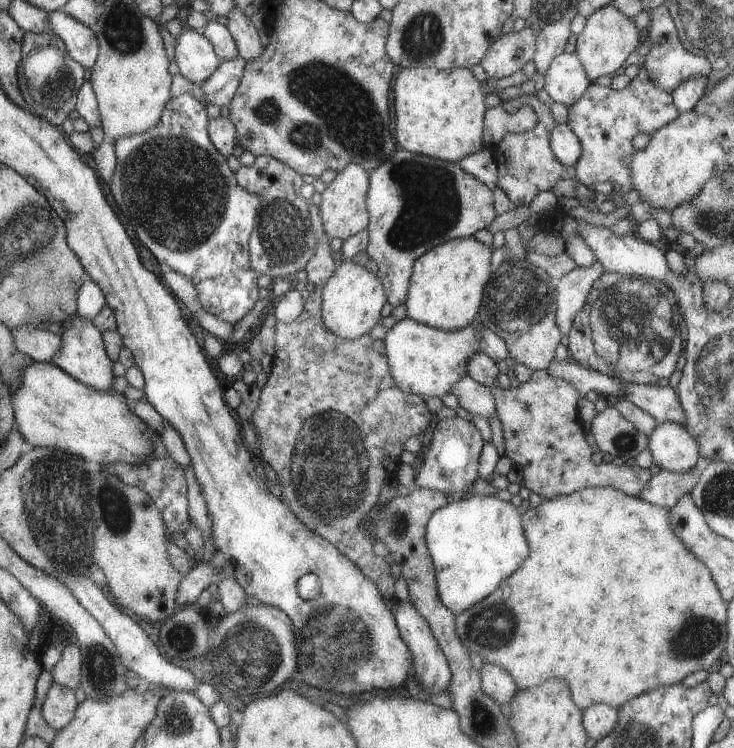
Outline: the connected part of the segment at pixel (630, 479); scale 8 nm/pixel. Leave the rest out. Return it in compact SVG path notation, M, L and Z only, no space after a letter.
M536 370L532 372L527 382L521 383L517 388L511 385L508 389L502 390L493 386L489 390L493 395L496 416L503 431L504 456L508 456L513 465L521 470L521 486L538 494L543 501L558 496L567 496L587 487L611 487L631 497L637 497L650 481L652 476L649 469L642 469L636 464L633 466L625 466L620 462L593 464L589 460L591 448L583 440L583 430L577 418L577 398L580 396L570 382L553 378L546 370Z

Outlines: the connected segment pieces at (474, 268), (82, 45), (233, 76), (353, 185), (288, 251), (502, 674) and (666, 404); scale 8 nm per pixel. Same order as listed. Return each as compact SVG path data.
M479 230L469 237L454 238L435 245L414 262L406 292L405 314L407 318L443 330L459 330L470 325L483 300L483 288L489 280L489 258L491 258L492 235Z
M64 8L50 13L48 21L54 34L66 42L72 57L91 71L100 53L100 42L95 29L73 18Z
M239 56L222 61L214 73L199 85L209 104L219 107L230 104L245 73L245 64L246 61Z
M351 163L340 170L335 178L320 193L318 211L322 222L322 229L327 238L341 238L344 241L349 236L366 228L370 222L370 213L366 209L366 192L369 188L370 173L362 166Z
M257 155L251 166L241 165L235 171L237 184L247 192L259 195L260 204L255 224L248 236L249 268L257 277L270 276L271 280L294 282L294 275L304 268L312 257L317 240L310 238L310 200L299 194L304 182L301 175L289 165L267 155Z
M483 663L477 671L481 675L482 690L495 702L507 704L516 693L518 686L503 667Z
M625 383L621 398L647 411L657 423L669 421L684 426L685 415L678 401L678 395L666 383Z

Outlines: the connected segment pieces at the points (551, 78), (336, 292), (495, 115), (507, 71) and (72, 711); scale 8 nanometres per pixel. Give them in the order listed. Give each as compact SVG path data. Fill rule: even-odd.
M561 52L547 67L542 88L554 102L569 107L589 88L586 69L578 54Z
M349 260L335 267L331 276L322 286L323 324L333 333L344 339L356 339L367 334L379 320L379 310L385 304L386 289L381 286L377 274L371 274L359 264L349 264Z
M500 105L487 108L483 125L483 142L488 148L495 146L509 133L529 130L535 121L535 111L527 105L520 106L512 113L505 112Z
M524 26L519 32L507 32L499 36L486 50L479 62L487 78L508 77L523 68L525 62L533 60L537 46L537 36L530 26Z
M53 683L41 710L47 724L58 732L74 721L78 706L73 689Z

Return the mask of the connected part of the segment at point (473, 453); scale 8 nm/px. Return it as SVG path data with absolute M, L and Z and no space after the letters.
M457 415L438 420L427 452L420 453L413 466L413 478L417 488L430 488L441 494L445 493L450 502L467 496L470 486L477 481L477 458L483 443L479 438L478 427L471 421Z

